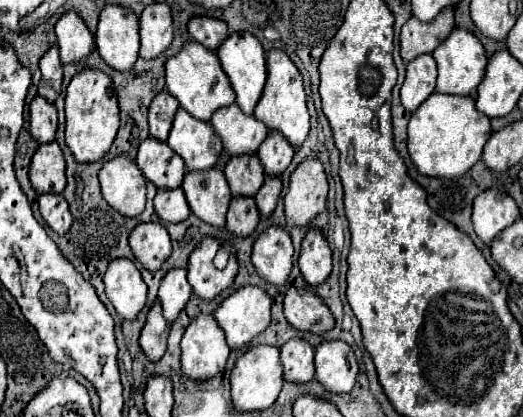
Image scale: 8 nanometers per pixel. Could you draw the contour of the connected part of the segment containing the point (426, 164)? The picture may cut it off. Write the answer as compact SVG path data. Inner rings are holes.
M434 92L410 118L408 150L420 174L456 178L458 174L466 174L466 170L470 170L470 166L482 158L482 148L490 134L490 118L476 110L472 96Z

